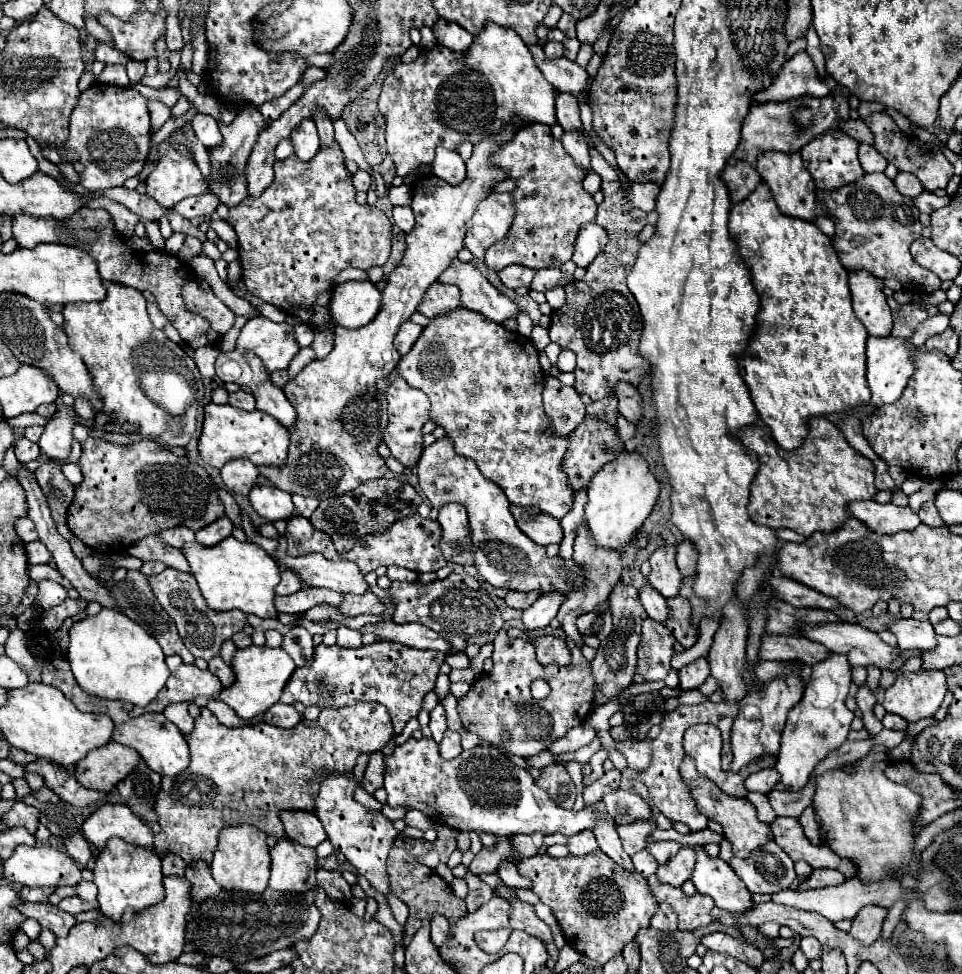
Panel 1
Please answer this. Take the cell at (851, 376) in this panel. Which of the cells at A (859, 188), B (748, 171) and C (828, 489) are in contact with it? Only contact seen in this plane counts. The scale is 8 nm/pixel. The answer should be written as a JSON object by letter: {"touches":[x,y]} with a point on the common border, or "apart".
{"A":{"touches":[838,256]},"B":{"touches":[748,194]},"C":{"touches":[780,445]}}

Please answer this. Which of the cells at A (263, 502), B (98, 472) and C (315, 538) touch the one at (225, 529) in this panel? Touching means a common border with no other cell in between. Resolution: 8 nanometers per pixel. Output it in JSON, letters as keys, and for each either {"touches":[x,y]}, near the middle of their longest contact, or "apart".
{"A":"apart","B":{"touches":[210,523]},"C":"apart"}

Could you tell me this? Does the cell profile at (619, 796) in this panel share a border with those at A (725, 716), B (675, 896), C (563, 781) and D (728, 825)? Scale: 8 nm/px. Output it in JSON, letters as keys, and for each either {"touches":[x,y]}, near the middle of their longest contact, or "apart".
{"A":{"touches":[626,790]},"B":"apart","C":"apart","D":"apart"}

